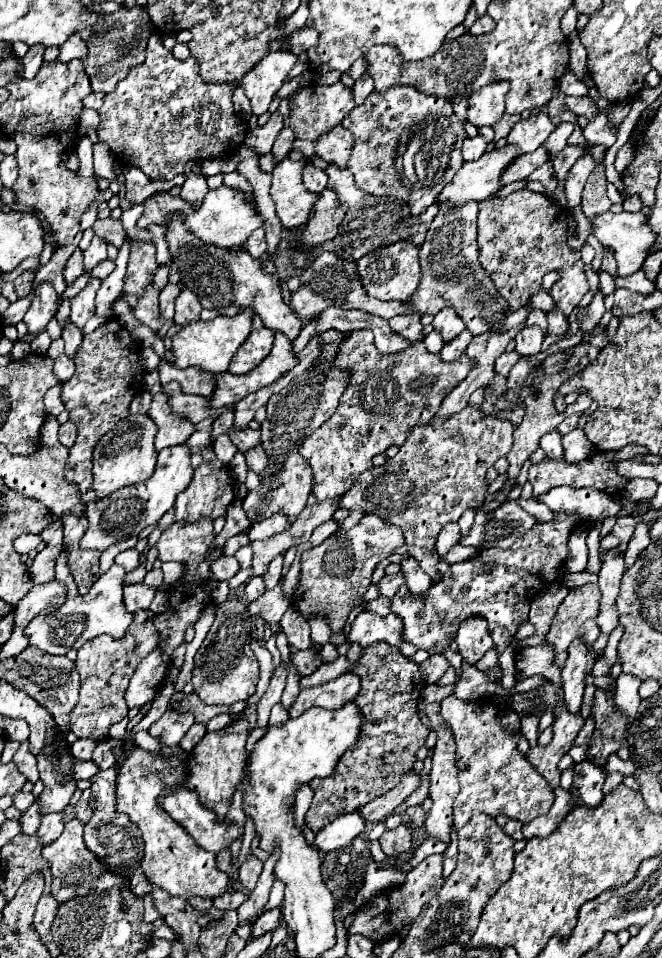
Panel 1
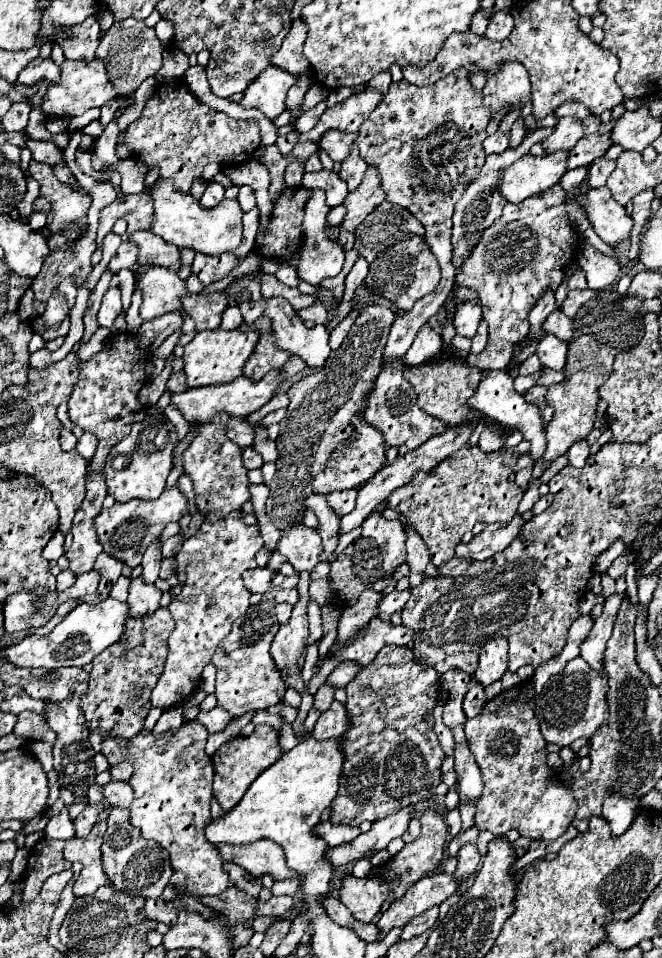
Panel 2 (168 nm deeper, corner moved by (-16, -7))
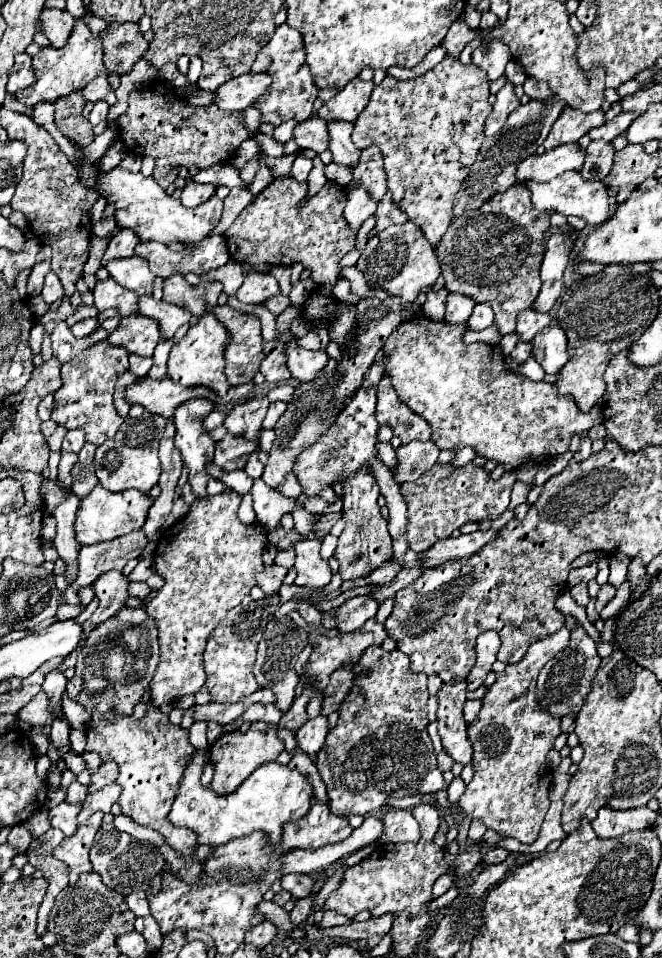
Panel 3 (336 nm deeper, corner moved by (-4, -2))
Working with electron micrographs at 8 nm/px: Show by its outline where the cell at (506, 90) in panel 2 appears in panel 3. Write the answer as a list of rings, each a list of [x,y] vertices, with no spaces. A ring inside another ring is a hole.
[[[502,40],[480,44],[472,54],[472,62],[476,66],[480,66],[488,74],[490,82],[494,82],[500,76],[504,76],[504,68],[506,68],[506,64],[510,60],[512,60],[510,50]]]

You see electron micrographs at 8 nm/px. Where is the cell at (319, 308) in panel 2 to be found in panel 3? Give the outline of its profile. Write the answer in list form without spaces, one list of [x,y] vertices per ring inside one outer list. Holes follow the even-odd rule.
[[[278,294],[276,298],[270,298],[270,302],[266,304],[266,308],[272,312],[272,314],[280,314],[280,312],[284,312],[286,308],[290,306],[290,300],[288,300],[288,296],[284,296],[284,294]]]

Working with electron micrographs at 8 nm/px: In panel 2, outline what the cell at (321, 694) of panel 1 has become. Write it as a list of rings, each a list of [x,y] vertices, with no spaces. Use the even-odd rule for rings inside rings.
[[[338,701],[332,703],[332,707],[328,711],[324,711],[312,731],[312,737],[318,741],[326,741],[326,739],[336,739],[340,737],[348,727],[348,715],[346,715],[346,707]]]

